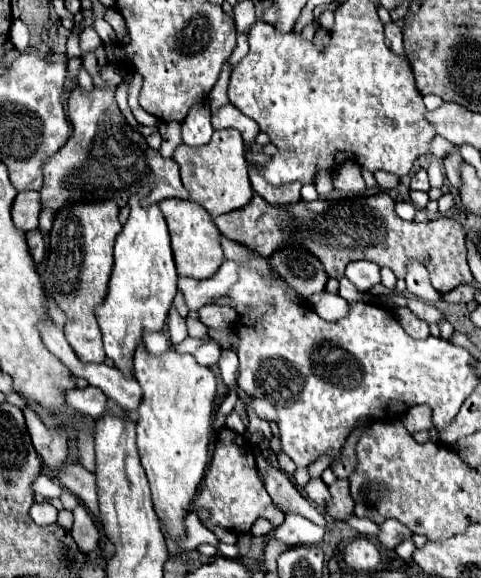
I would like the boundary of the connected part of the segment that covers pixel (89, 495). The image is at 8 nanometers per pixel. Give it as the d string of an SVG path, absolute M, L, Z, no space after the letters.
M65 464L59 472L57 472L61 484L65 488L69 488L75 496L79 496L85 506L89 508L89 512L93 516L99 516L99 506L97 506L97 486L95 486L95 474L91 474L89 470L85 470L79 464Z

